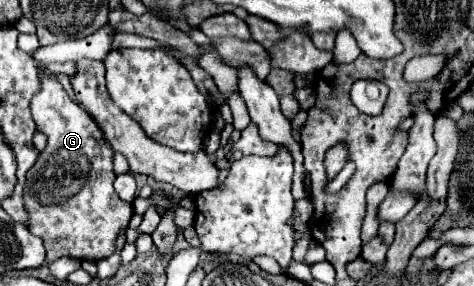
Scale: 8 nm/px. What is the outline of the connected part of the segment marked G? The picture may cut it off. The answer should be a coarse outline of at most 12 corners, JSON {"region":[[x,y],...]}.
{"region":[[36,66],[48,144],[26,172],[28,230],[46,262],[114,252],[132,204],[114,150]]}

